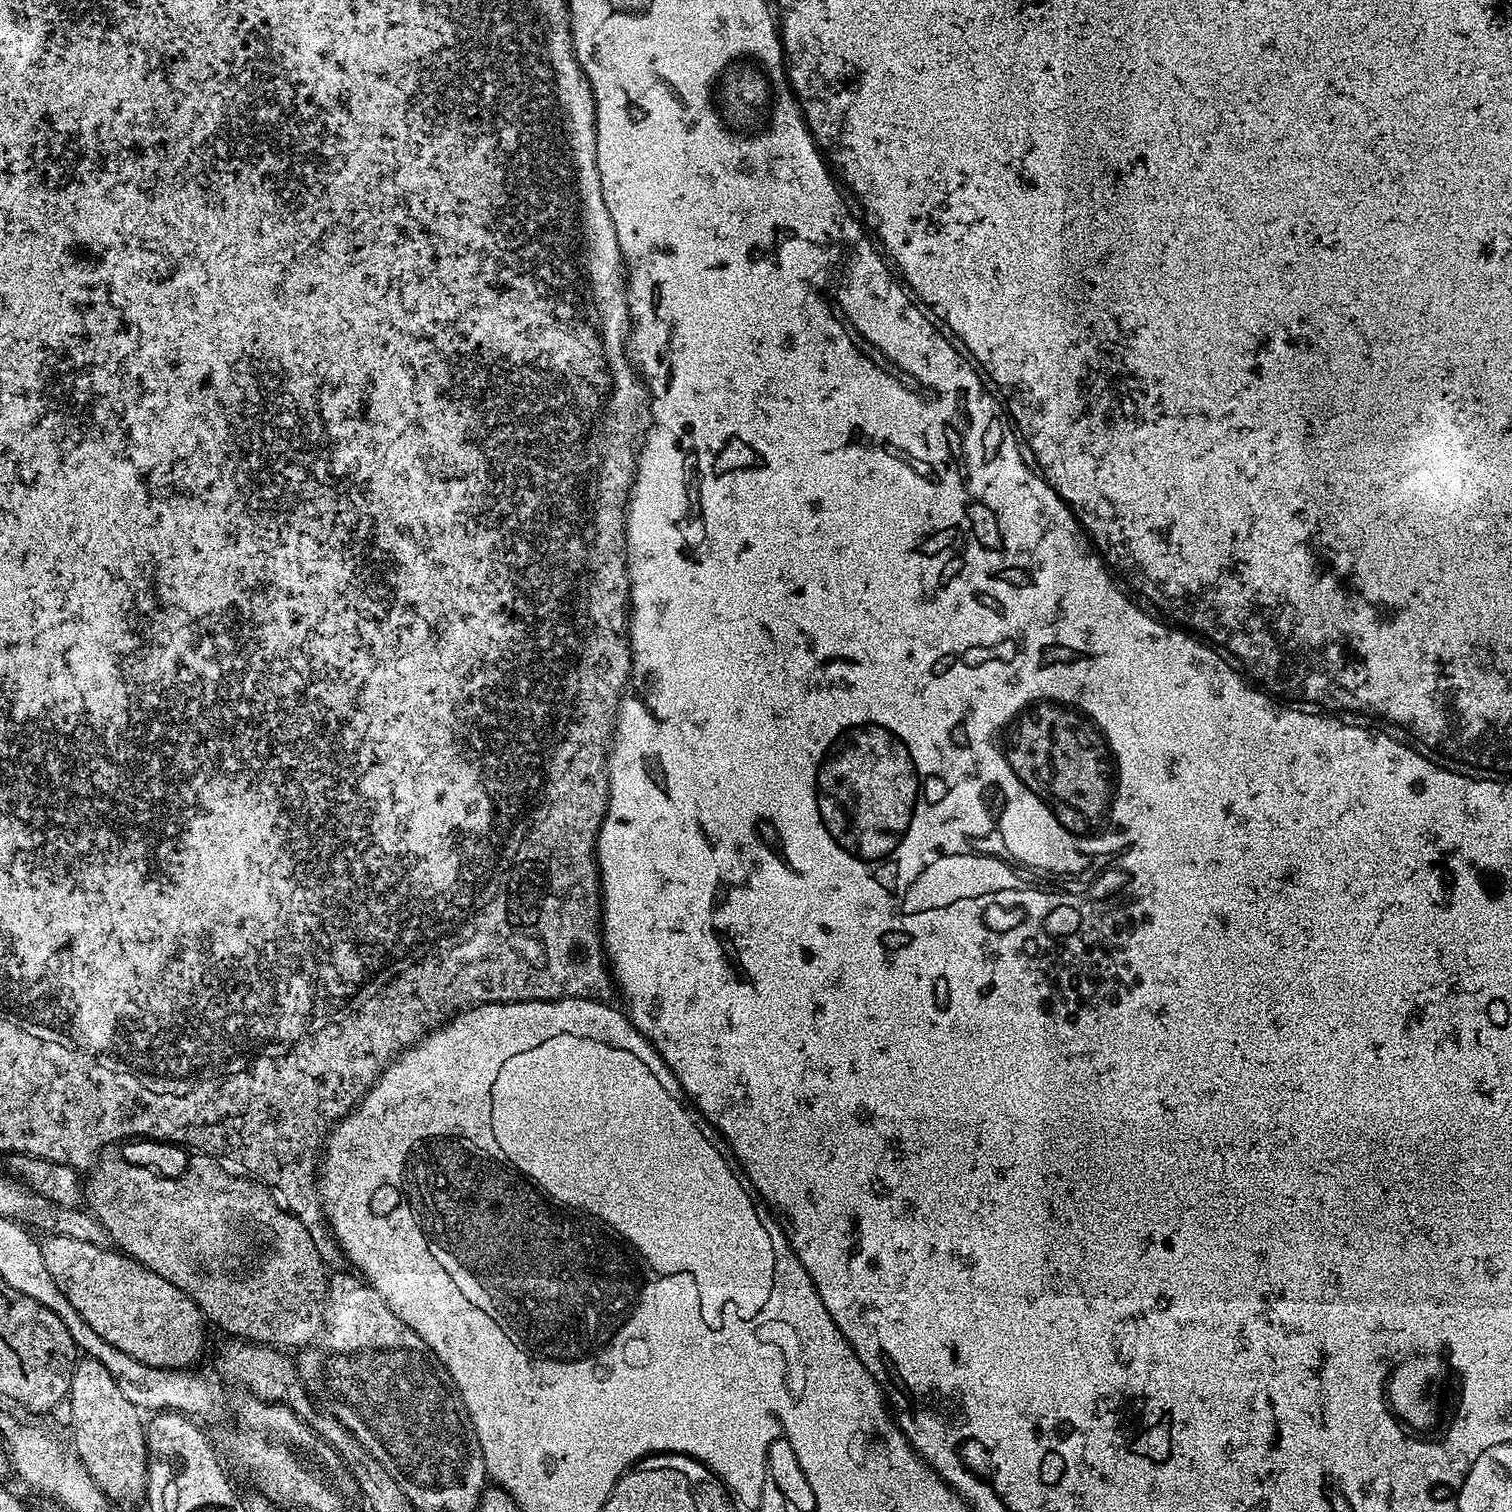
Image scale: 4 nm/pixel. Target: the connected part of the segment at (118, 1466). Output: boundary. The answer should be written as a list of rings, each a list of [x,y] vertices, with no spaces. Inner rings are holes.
[[[87,1358],[81,1359],[72,1371],[70,1404],[71,1400],[72,1432],[76,1435],[74,1449],[86,1470],[93,1476],[94,1482],[108,1496],[109,1501],[121,1500],[124,1504],[132,1504],[135,1500],[143,1501],[148,1490],[148,1434],[141,1409],[122,1395],[122,1390],[118,1390],[118,1382],[110,1378],[110,1370],[106,1370],[102,1362]]]

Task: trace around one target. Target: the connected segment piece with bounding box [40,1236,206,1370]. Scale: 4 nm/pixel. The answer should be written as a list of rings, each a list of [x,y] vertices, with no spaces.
[[[48,1236],[40,1240],[42,1259],[50,1269],[54,1282],[58,1282],[58,1290],[66,1294],[70,1306],[90,1322],[90,1327],[110,1346],[118,1346],[118,1350],[130,1354],[130,1358],[138,1358],[146,1366],[155,1368],[171,1368],[173,1370],[188,1370],[204,1352],[204,1327],[206,1321],[200,1307],[194,1303],[178,1286],[166,1282],[149,1268],[143,1268],[131,1256],[125,1256],[119,1250],[111,1247],[99,1248],[88,1240],[79,1240],[76,1236]]]

